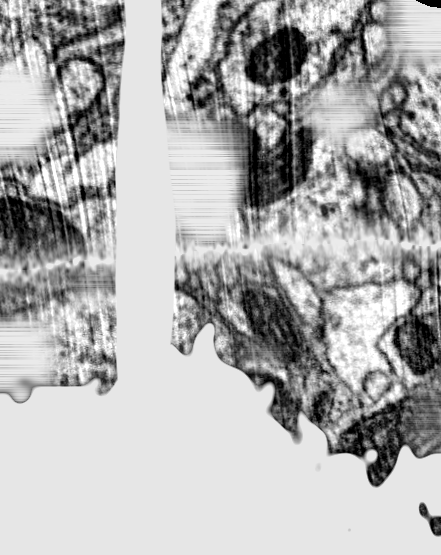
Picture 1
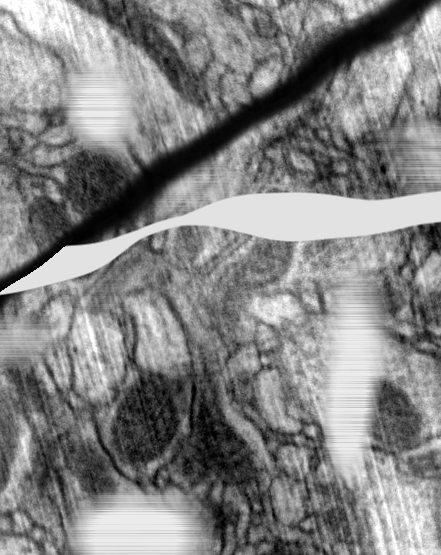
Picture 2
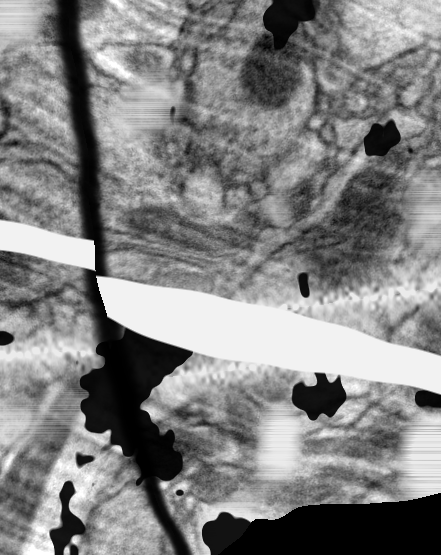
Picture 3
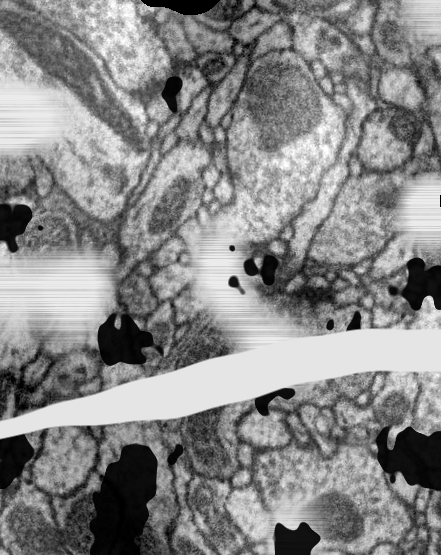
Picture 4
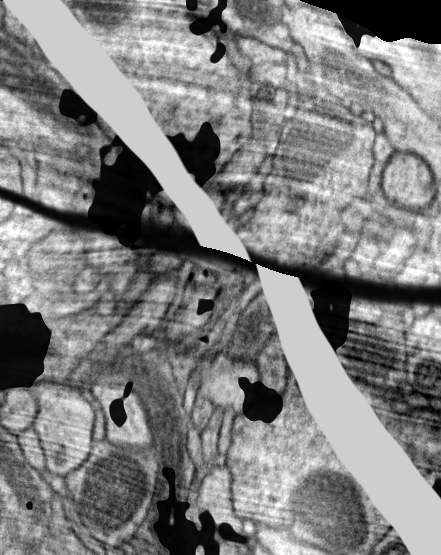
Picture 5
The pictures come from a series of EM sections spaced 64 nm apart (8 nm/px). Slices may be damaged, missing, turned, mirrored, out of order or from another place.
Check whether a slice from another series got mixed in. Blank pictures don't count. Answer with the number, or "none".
1

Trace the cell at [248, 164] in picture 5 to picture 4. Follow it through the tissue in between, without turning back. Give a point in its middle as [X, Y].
[223, 96]

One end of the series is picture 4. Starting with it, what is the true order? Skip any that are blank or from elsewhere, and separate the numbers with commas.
4, 3, 2, 5

